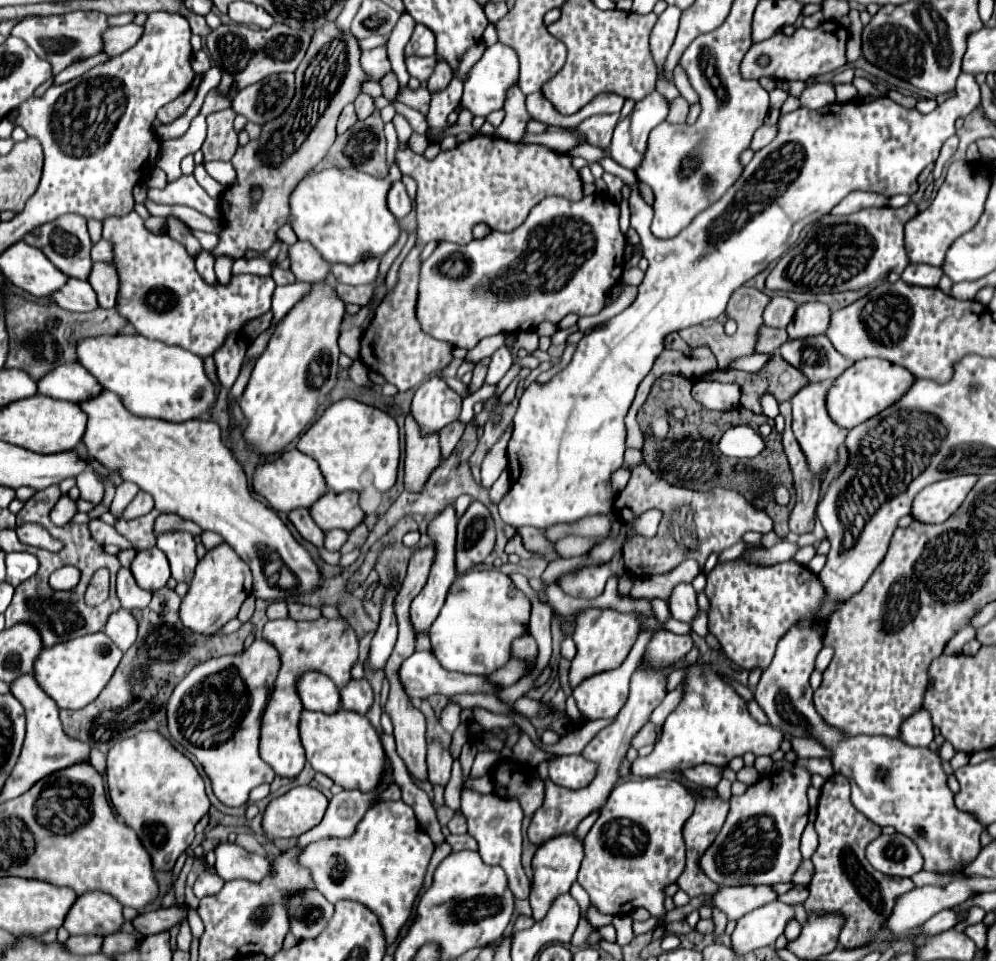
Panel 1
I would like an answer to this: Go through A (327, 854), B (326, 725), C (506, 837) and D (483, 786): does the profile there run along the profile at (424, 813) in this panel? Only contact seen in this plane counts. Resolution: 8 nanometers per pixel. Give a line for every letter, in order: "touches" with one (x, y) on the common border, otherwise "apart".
A: touches (412, 810)
B: touches (383, 746)
C: apart
D: apart

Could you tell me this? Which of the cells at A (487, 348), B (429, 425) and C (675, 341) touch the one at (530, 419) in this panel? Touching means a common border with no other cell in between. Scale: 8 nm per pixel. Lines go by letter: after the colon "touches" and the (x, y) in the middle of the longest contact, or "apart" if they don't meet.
A: apart
B: apart
C: touches (666, 336)

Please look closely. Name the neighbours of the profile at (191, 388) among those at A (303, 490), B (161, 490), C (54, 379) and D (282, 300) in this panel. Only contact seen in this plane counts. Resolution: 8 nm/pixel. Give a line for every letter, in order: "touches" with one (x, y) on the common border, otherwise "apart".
A: apart
B: touches (147, 417)
C: touches (90, 374)
D: apart

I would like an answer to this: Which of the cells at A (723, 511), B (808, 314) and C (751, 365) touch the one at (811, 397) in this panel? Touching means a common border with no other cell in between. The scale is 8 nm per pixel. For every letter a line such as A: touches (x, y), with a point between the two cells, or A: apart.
A: apart
B: apart
C: apart

